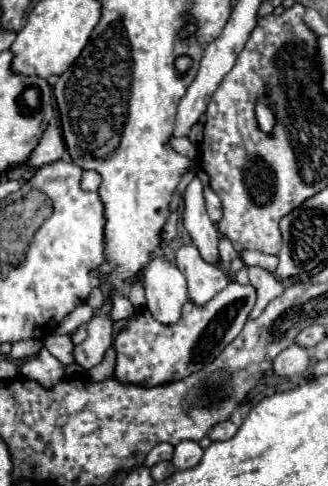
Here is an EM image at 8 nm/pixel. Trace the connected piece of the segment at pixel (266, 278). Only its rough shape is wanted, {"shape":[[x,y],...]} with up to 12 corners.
{"shape":[[248,268],[250,284],[258,294],[256,306],[248,316],[260,316],[274,296],[284,292],[282,282],[274,274]]}

